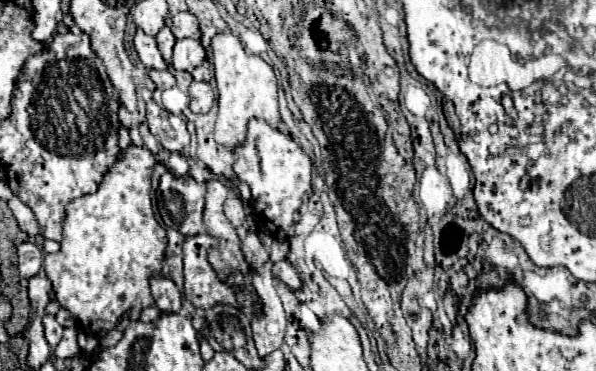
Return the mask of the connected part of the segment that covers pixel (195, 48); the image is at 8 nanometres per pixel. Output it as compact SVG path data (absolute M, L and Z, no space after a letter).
M184 38L176 40L174 46L174 56L172 56L172 66L176 70L186 70L192 72L196 66L200 66L206 60L206 52L200 44L200 40L194 38Z

